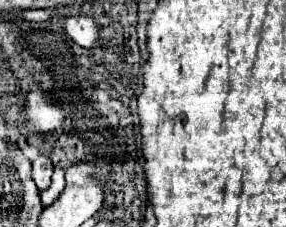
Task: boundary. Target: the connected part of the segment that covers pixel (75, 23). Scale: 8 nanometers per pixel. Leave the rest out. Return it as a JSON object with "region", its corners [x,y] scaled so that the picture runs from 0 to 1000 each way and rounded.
{"region":[[[241,70],[227,88],[227,132],[290,211],[339,203],[339,106],[297,70]]]}

